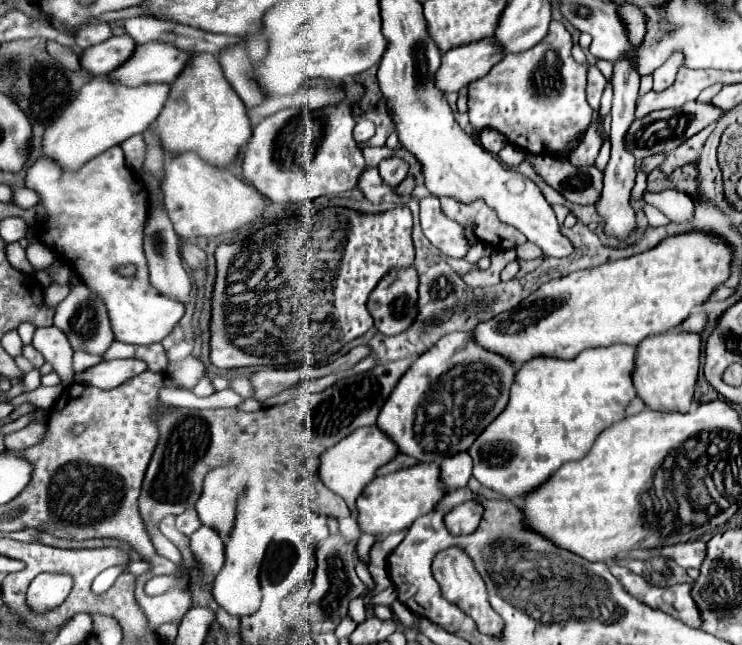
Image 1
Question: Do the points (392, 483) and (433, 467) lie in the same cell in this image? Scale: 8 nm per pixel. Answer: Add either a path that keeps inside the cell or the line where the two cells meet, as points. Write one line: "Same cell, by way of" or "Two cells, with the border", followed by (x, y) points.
Same cell, by way of (397, 489), (425, 488)

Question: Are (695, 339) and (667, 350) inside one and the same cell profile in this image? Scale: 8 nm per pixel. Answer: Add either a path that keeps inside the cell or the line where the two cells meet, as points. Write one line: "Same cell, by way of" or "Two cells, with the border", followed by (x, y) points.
Same cell, by way of (680, 340)

